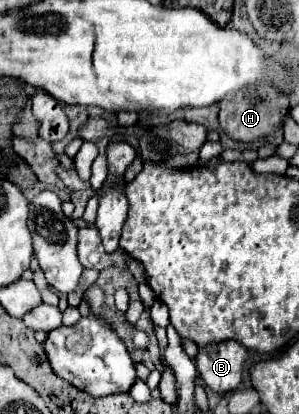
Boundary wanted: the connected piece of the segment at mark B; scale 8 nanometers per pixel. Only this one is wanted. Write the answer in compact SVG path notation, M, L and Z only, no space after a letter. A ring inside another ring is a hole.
M225 340L207 348L199 348L195 356L195 366L199 378L215 392L237 390L243 380L243 364L247 360L247 350L233 340Z

